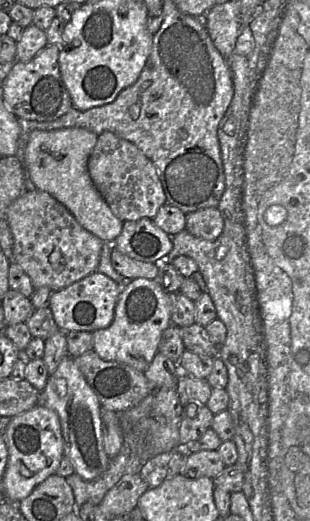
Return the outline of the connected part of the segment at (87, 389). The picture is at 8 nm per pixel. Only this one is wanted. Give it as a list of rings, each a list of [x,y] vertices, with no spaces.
[[[66,356],[56,371],[49,375],[40,404],[58,414],[64,440],[64,456],[71,460],[75,473],[87,481],[99,477],[110,463],[102,440],[102,405],[74,357]]]

